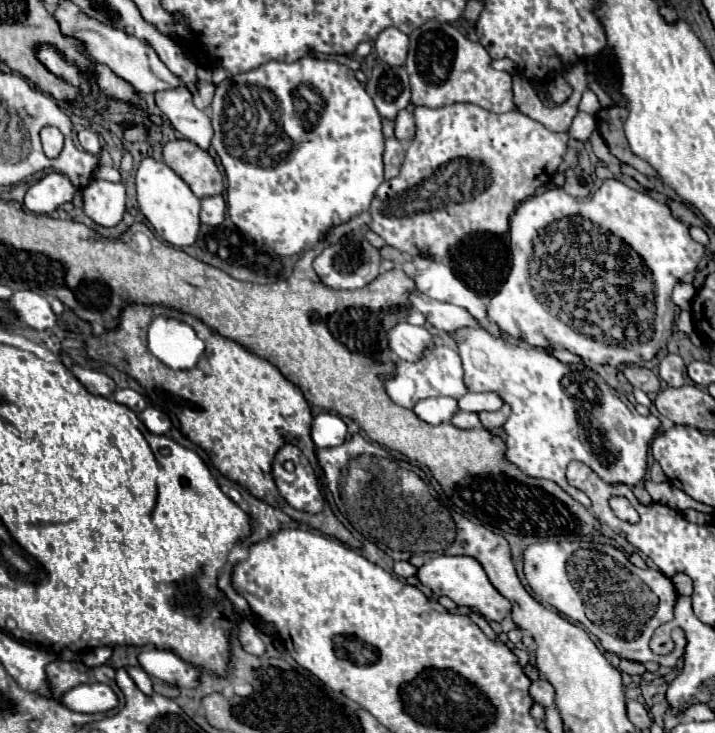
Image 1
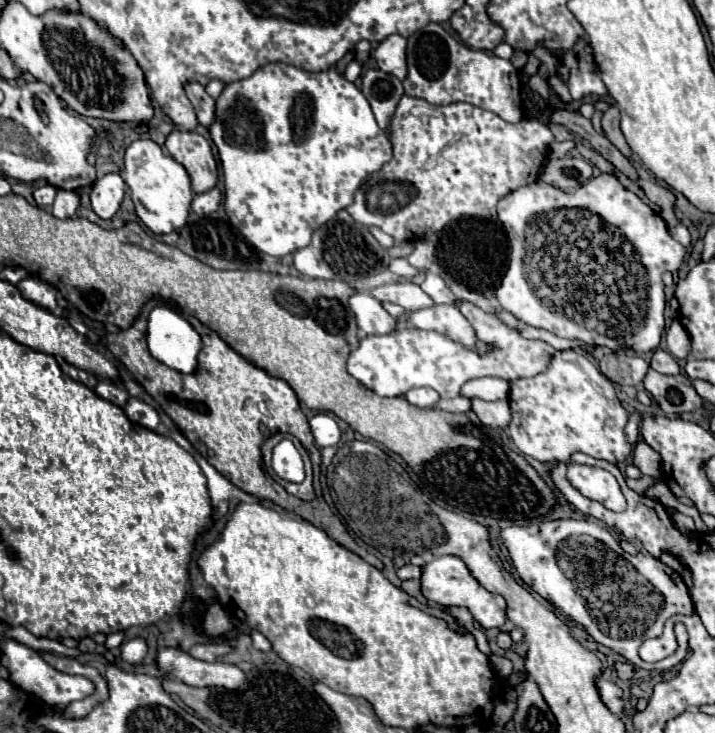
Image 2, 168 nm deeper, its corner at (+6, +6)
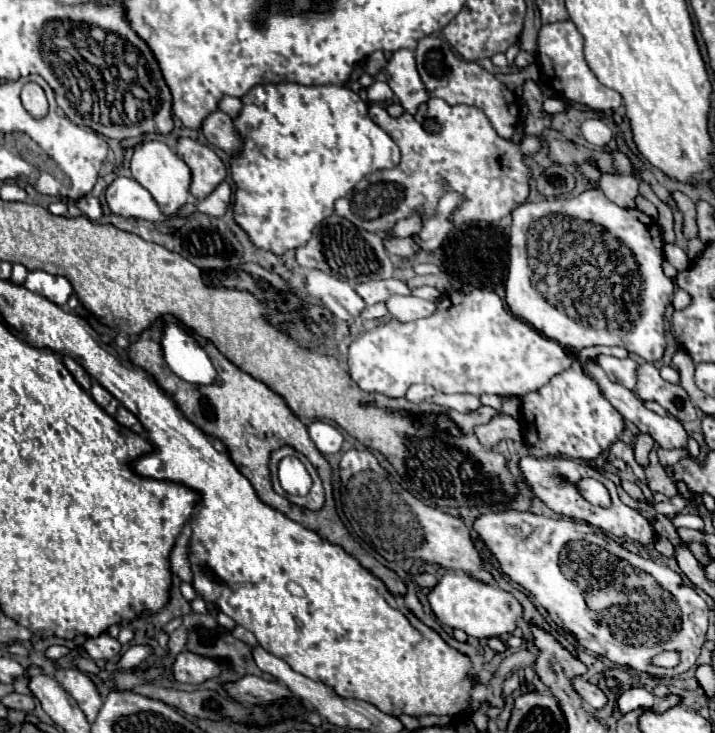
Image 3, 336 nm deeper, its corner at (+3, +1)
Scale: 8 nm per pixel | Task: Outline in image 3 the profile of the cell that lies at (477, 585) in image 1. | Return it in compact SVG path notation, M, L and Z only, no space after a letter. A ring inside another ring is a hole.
M450 571L442 575L436 587L428 593L428 601L438 621L442 621L444 625L452 629L462 629L470 637L478 637L478 639L500 637L500 635L512 633L516 629L514 621L522 613L520 603L510 593L506 593L500 587L474 581L470 575L462 571Z

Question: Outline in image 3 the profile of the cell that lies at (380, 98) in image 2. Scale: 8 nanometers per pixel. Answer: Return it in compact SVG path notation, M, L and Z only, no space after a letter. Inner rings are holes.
M376 81L374 85L370 85L366 89L366 95L368 95L368 103L384 103L384 101L394 99L394 91L384 81Z

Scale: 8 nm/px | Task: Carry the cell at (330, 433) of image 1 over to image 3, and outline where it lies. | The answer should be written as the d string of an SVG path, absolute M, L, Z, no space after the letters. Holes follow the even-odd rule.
M314 421L310 427L308 427L308 433L312 437L312 441L316 443L318 451L328 455L328 453L338 453L340 447L342 447L342 433L330 425L330 423L324 423L324 421Z

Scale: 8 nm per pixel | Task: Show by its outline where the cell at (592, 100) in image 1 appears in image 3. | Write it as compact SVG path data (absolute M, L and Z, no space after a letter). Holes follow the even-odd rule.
M558 21L558 23L542 25L542 29L538 33L538 57L542 61L544 75L548 77L552 87L558 93L562 93L562 97L566 101L582 103L582 105L596 109L596 111L614 111L622 105L622 97L616 91L604 87L594 77L592 69L586 65L584 39L582 39L582 35L578 33L578 29L574 27L572 21Z

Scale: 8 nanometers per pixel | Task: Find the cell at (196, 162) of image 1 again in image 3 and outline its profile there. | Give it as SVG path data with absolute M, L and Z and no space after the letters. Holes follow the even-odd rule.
M190 137L178 139L176 155L192 171L190 193L198 201L210 195L226 179L226 165L222 163L222 159L208 145L200 141L194 141Z

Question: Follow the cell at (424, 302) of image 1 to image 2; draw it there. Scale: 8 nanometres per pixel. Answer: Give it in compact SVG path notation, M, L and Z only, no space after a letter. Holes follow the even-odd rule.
M391 282L377 288L371 288L371 296L379 302L393 302L403 306L407 312L415 312L419 308L429 308L433 300L413 282Z

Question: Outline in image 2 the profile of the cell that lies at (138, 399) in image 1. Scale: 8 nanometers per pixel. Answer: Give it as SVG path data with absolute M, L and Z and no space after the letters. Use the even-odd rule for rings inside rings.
M101 380L95 386L95 394L101 396L103 400L107 400L107 402L119 406L119 408L123 408L123 404L127 404L127 398L129 398L125 388L121 388L121 386L117 386L117 384L109 382L109 380Z

